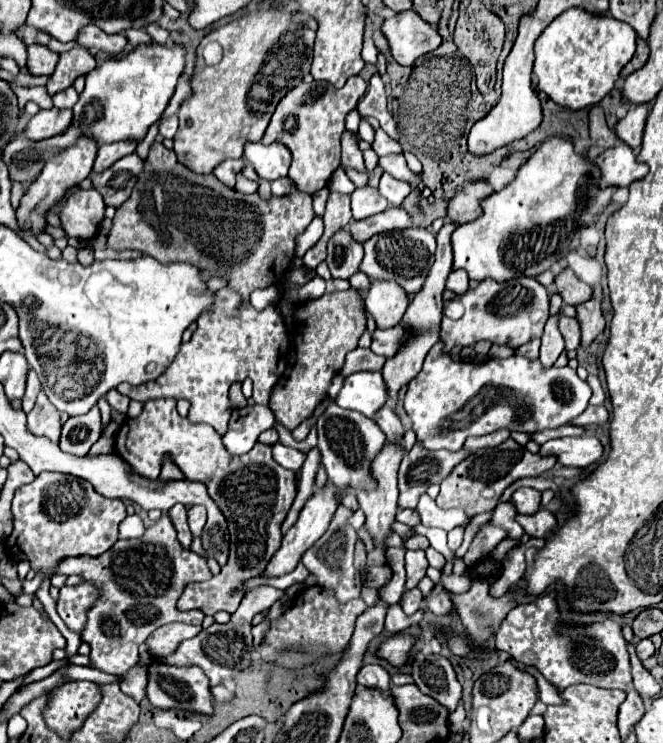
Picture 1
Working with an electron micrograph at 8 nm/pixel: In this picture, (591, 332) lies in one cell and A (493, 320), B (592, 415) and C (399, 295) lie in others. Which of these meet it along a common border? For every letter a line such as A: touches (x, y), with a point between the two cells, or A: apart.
A: apart
B: apart
C: apart

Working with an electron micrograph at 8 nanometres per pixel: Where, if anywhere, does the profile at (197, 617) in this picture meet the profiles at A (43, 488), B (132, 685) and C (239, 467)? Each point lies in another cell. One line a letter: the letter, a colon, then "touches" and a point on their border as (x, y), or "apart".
A: touches (85, 555)
B: touches (129, 669)
C: touches (184, 590)

